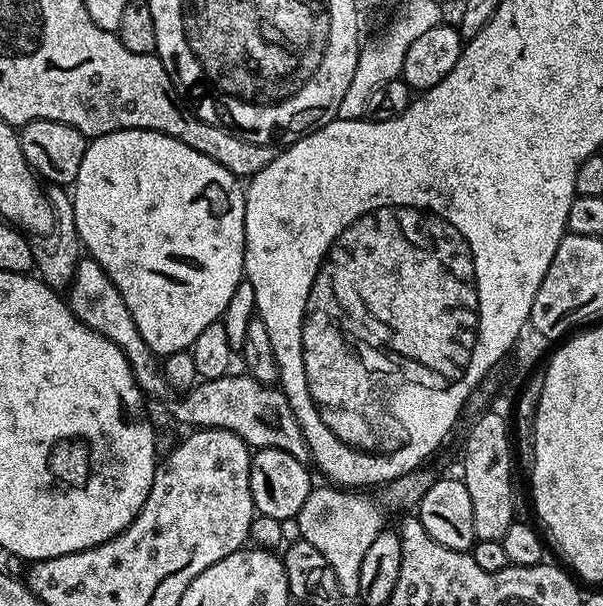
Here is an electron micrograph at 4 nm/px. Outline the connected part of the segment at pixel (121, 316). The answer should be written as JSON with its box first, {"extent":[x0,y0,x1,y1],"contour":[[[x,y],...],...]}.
{"extent":[67,258,167,396],"contour":[[[82,258],[77,263],[73,283],[67,289],[67,303],[69,309],[75,314],[75,318],[79,318],[79,322],[83,322],[103,338],[107,338],[121,347],[142,392],[146,394],[154,392],[157,396],[167,392],[164,375],[158,369],[157,372],[153,369],[153,363],[155,363],[153,351],[149,349],[147,342],[143,342],[143,338],[135,326],[135,318],[131,318],[131,310],[127,310],[127,306],[123,302],[123,294],[119,294],[115,282],[111,282],[111,278],[107,278],[107,274],[103,270],[103,266],[99,266],[99,262],[95,262],[91,258]]]}

